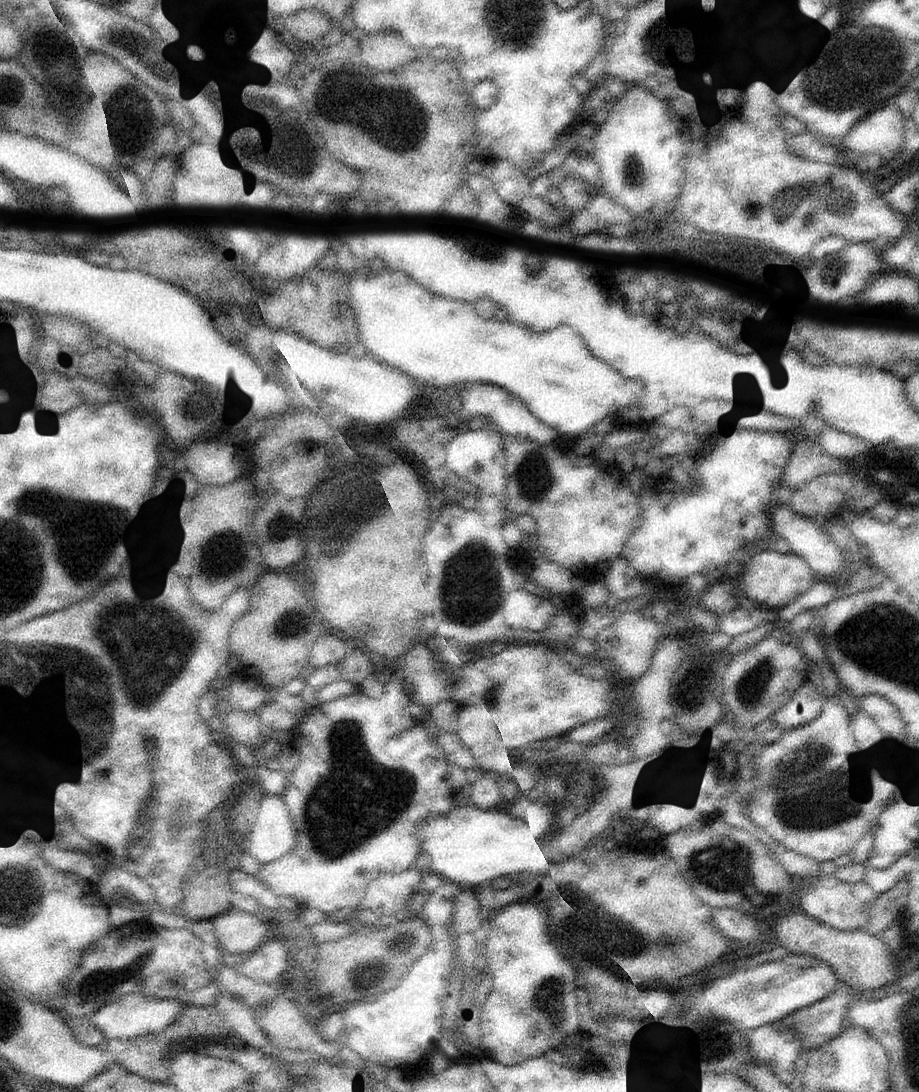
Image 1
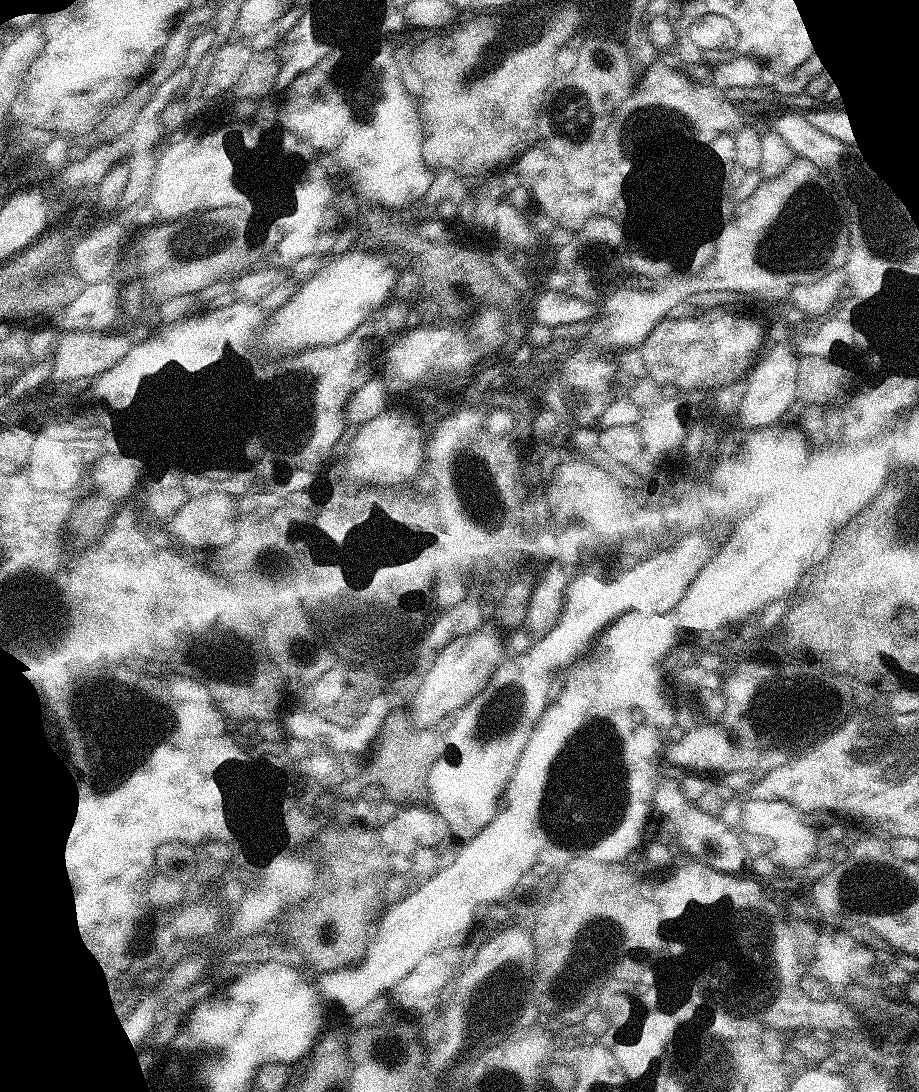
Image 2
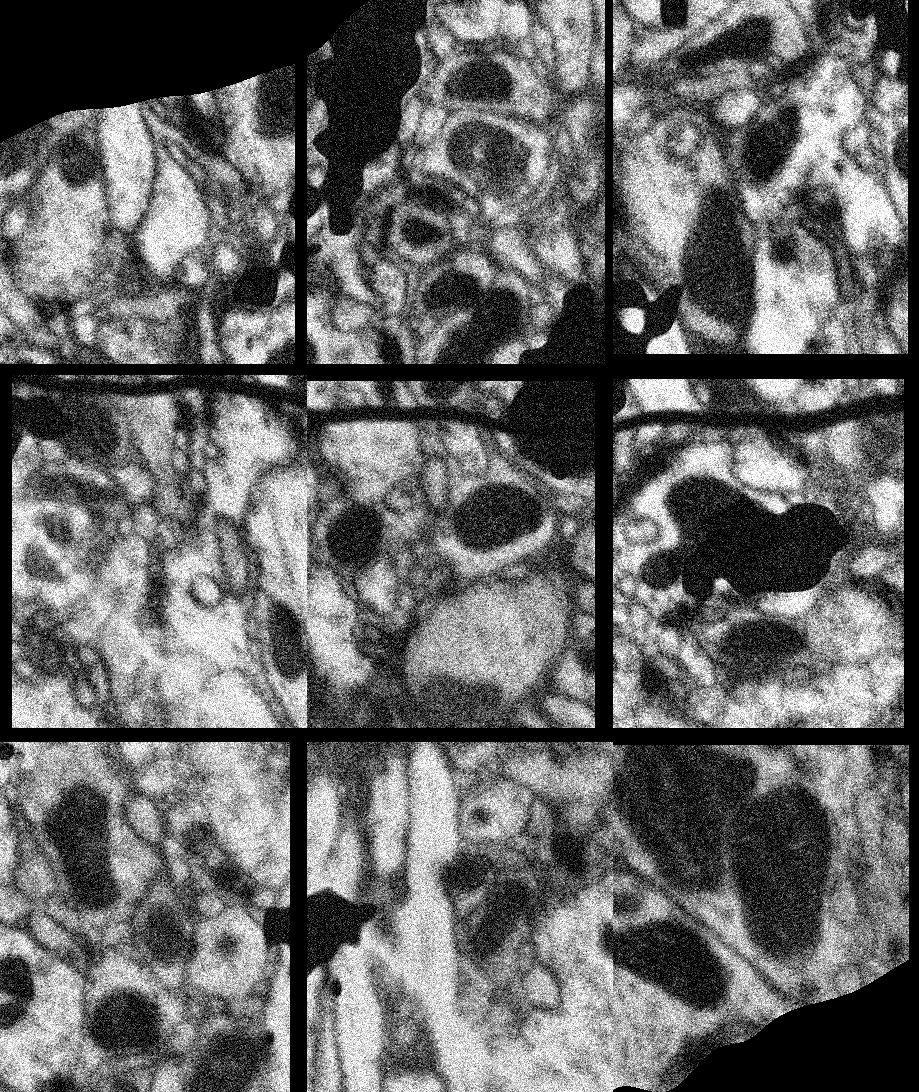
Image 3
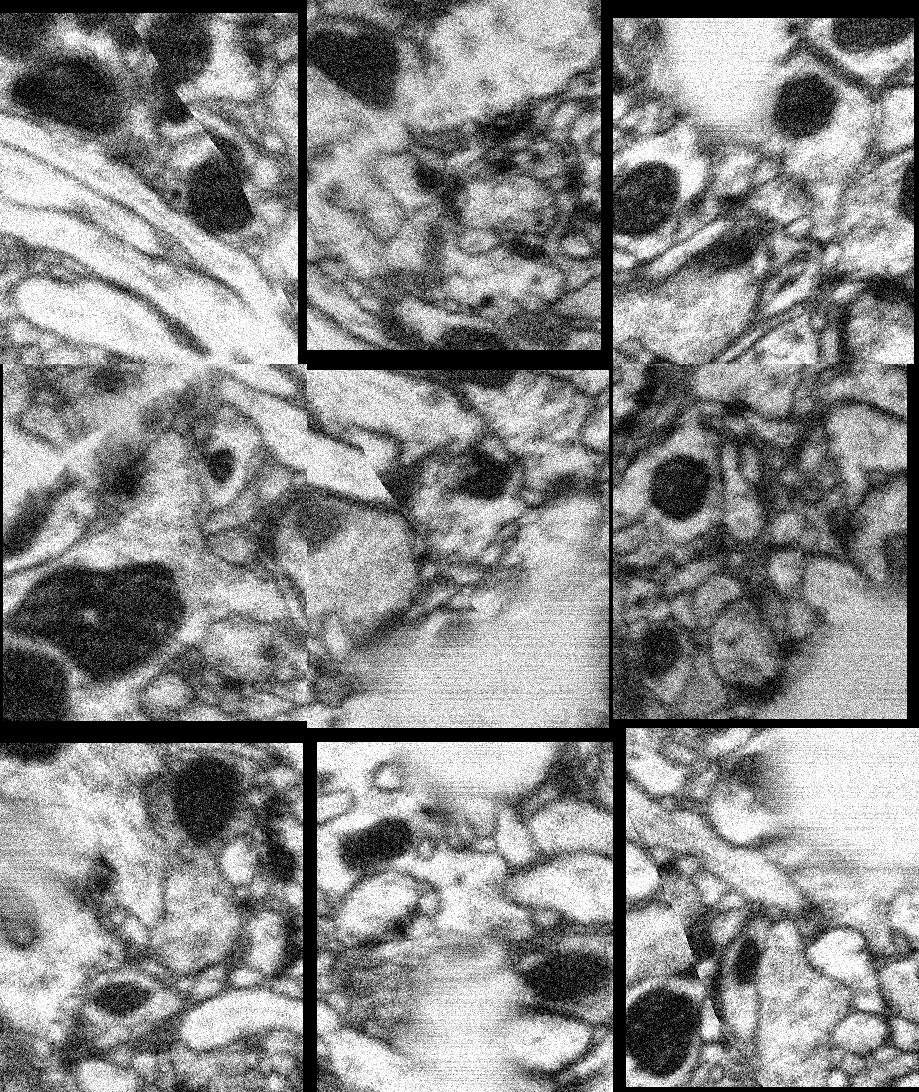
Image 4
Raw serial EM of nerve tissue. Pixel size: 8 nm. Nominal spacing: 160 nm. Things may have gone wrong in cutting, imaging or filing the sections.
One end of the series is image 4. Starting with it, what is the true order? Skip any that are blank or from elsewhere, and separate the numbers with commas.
4, 3, 1, 2

